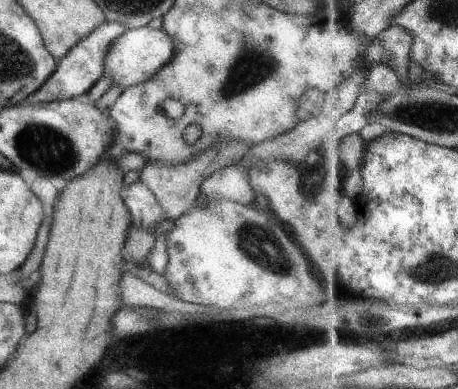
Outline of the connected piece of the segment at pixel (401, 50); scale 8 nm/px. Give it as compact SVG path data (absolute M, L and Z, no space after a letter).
M400 24L389 27L378 37L380 43L389 49L391 53L390 59L392 55L396 55L396 63L392 63L392 67L394 67L402 77L407 77L408 75L415 39L416 34Z

